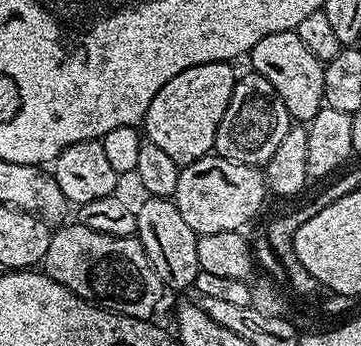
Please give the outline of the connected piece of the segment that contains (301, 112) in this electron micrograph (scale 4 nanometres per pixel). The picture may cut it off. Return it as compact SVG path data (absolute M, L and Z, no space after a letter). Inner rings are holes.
M277 31L277 35L265 35L251 48L249 60L251 60L250 68L254 70L254 72L260 73L262 77L269 79L269 83L273 83L273 91L277 91L281 103L285 103L289 115L296 122L309 123L313 118L315 118L317 111L324 108L324 62L319 61L317 55L313 55L313 51L309 51L309 47L305 47L305 43L301 43L298 32Z

